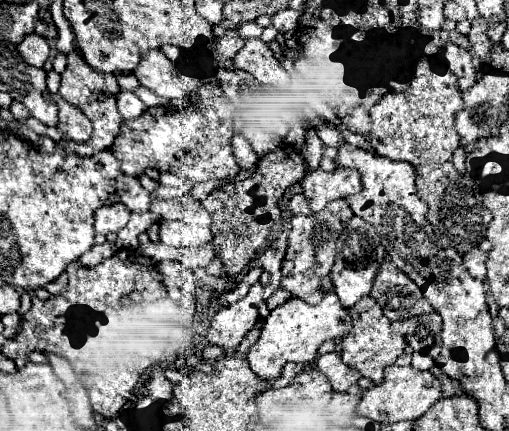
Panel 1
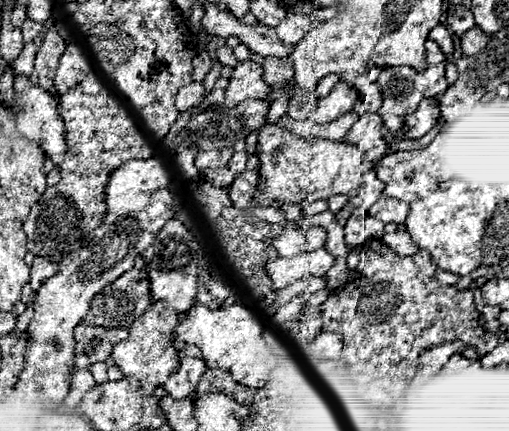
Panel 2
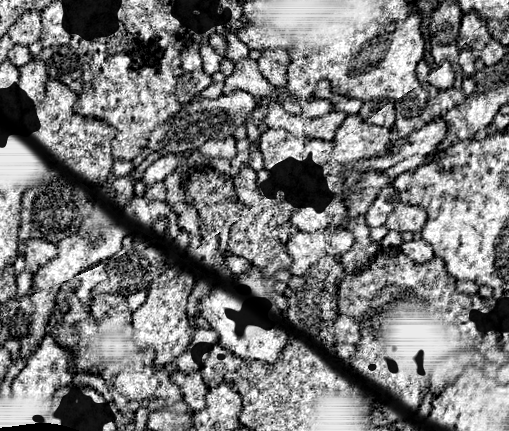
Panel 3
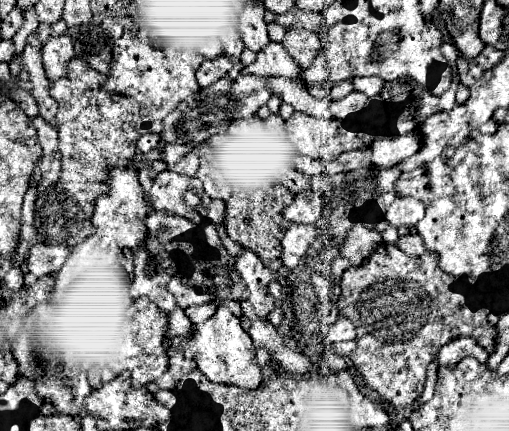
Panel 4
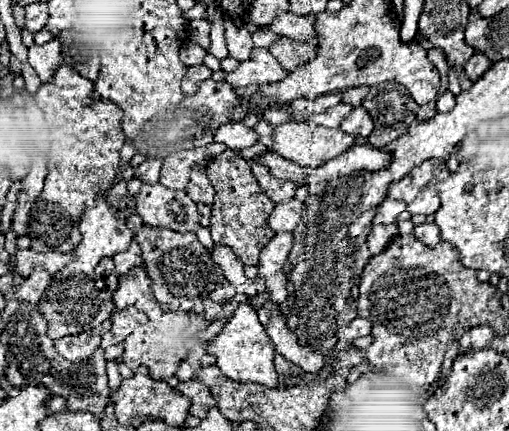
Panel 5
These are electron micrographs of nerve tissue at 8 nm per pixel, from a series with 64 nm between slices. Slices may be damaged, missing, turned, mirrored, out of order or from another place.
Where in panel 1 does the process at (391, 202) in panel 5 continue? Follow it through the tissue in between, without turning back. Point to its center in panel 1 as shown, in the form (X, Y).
(111, 219)

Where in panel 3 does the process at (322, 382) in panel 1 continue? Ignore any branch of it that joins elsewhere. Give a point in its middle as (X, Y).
(213, 425)

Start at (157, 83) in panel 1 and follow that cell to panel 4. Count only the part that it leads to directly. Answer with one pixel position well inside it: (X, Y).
(341, 91)

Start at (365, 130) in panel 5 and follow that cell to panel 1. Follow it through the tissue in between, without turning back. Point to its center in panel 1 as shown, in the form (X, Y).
(128, 105)

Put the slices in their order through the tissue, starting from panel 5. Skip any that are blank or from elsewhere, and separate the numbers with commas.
5, 4, 3, 2, 1

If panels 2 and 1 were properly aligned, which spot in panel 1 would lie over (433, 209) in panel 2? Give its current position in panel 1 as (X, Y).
(67, 218)

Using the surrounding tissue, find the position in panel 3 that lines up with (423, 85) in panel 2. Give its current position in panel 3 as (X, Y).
(438, 95)

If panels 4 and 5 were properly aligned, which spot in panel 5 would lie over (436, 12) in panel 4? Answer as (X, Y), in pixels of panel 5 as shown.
(420, 19)

